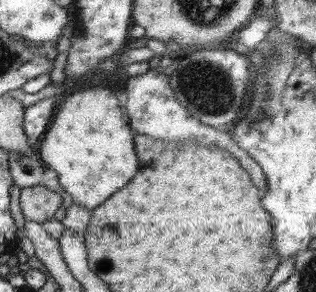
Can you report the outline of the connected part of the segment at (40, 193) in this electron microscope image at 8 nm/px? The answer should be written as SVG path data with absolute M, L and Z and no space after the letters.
M38 184L21 189L20 202L24 218L42 224L54 218L53 215L63 204L63 197Z

